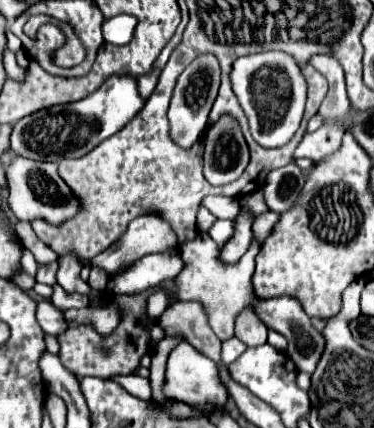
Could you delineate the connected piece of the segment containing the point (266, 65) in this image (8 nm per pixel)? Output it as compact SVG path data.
M283 51L245 55L233 61L229 77L233 93L249 121L253 139L263 147L281 147L289 143L299 129L307 99L307 83L297 61Z

